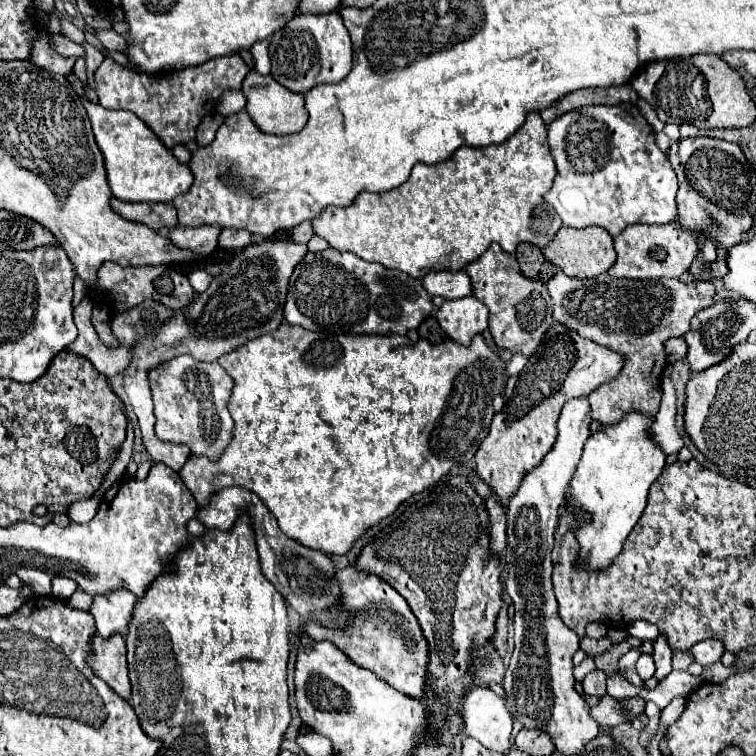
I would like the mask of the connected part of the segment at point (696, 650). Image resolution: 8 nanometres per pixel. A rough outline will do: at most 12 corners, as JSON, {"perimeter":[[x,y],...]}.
{"perimeter":[[701,641],[691,649],[699,665],[719,661],[723,641]]}

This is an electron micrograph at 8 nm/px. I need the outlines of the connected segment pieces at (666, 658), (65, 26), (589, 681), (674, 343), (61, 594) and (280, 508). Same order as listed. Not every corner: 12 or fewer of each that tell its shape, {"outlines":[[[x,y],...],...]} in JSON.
{"outlines":[[[664,635],[655,641],[655,677],[671,673],[671,649]],[[57,9],[51,15],[59,19],[64,35],[77,44],[87,41],[79,30]],[[591,671],[583,681],[585,695],[605,695],[605,673]],[[683,337],[669,339],[667,361],[685,359],[687,341]],[[53,577],[53,597],[69,599],[77,585],[67,577]],[[287,321],[179,477],[345,555],[473,459],[505,363]]]}

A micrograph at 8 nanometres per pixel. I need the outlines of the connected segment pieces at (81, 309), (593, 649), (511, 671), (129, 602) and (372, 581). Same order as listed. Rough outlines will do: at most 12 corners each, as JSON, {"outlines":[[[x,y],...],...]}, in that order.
{"outlines":[[[89,297],[73,309],[77,339],[67,347],[103,375],[131,365],[131,347],[107,349],[93,325]],[[581,639],[581,649],[587,657],[597,657],[613,643],[603,639]],[[587,397],[509,499],[505,705],[559,753],[599,735],[575,691],[579,637],[551,585],[559,507],[589,439]],[[127,589],[95,597],[101,637],[127,635],[137,597]],[[355,565],[341,569],[341,633],[309,623],[359,667],[413,699],[429,649],[407,601]]]}

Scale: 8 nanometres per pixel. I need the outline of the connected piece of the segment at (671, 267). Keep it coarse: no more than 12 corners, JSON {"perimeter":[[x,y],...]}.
{"perimeter":[[667,225],[615,237],[613,277],[681,277],[699,239]]}

